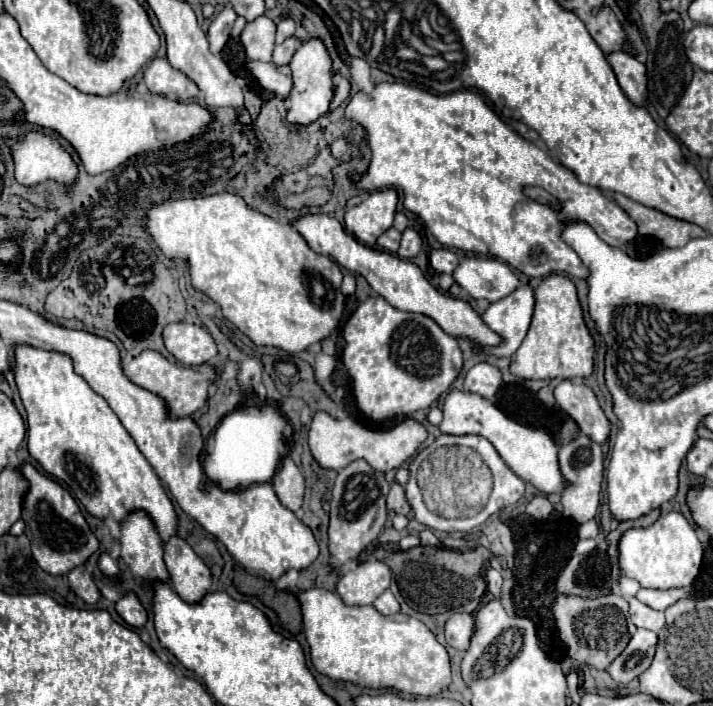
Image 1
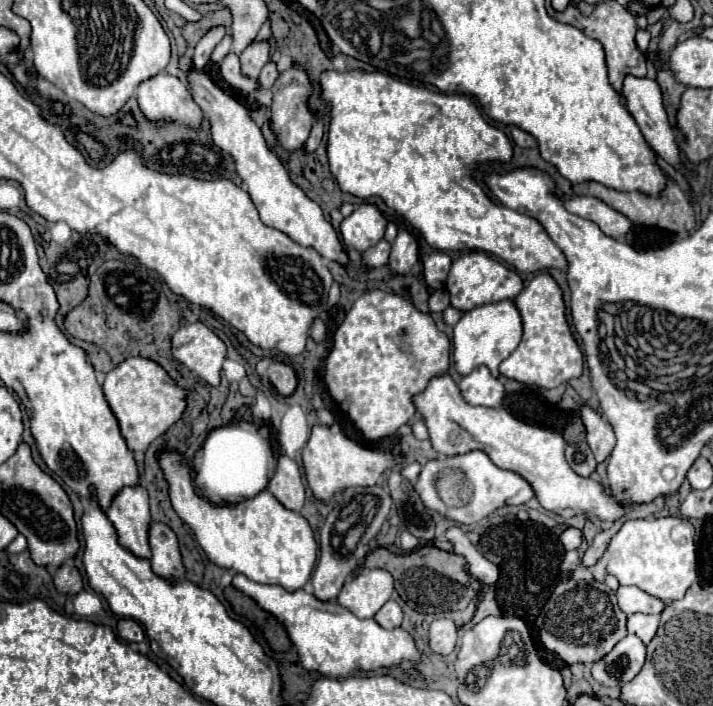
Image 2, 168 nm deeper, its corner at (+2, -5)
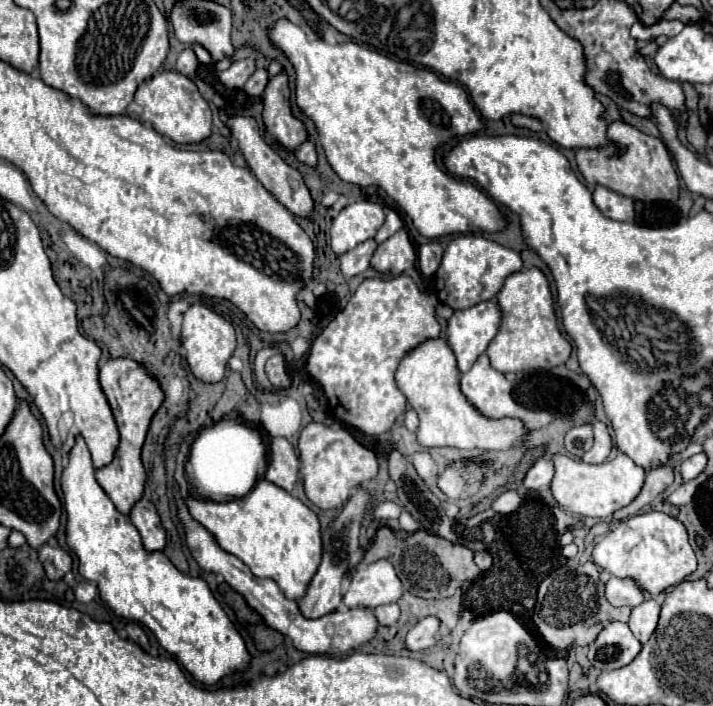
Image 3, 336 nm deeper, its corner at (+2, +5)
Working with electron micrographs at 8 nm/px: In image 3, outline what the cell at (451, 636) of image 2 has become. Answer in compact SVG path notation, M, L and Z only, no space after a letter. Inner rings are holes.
M427 615L425 619L421 619L407 633L407 649L423 651L423 649L435 647L439 641L439 627L441 627L441 621L435 615Z

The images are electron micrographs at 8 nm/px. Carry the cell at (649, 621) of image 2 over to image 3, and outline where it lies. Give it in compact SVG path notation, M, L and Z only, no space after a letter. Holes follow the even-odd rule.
M653 599L643 601L641 605L637 605L637 607L631 609L629 627L631 627L633 635L641 643L645 643L651 637L651 633L655 631L657 621L659 621L659 609L661 609L661 605L657 601L653 601Z

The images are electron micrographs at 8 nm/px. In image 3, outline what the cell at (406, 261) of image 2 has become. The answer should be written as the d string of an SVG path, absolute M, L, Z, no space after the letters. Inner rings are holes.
M405 229L383 241L373 253L371 265L385 275L401 275L405 269L415 265L415 247Z

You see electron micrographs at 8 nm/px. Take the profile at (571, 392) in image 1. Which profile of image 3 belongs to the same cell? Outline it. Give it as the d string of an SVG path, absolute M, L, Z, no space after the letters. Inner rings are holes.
M593 421L593 431L595 431L595 445L583 455L585 463L603 463L609 453L611 453L611 435L605 423Z

